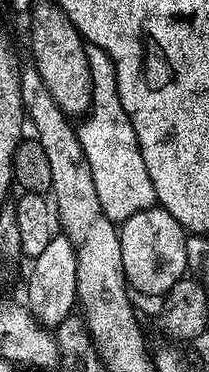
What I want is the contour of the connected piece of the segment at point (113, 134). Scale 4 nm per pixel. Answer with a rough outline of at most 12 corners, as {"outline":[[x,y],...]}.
{"outline":[[86,45],[93,91],[76,127],[103,212],[158,205],[115,64]]}

